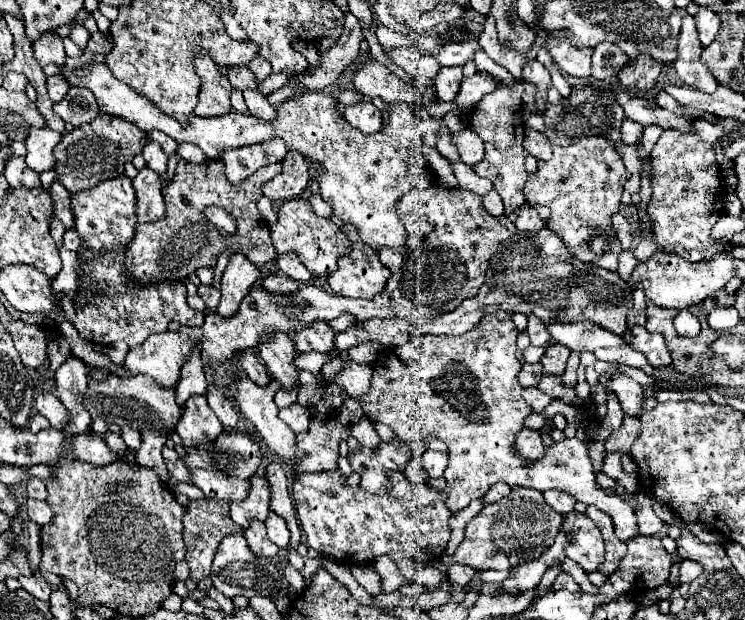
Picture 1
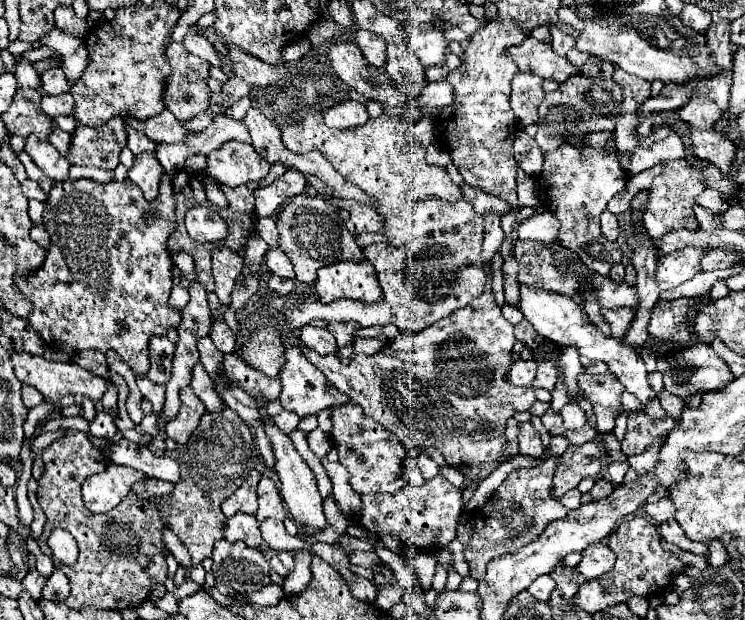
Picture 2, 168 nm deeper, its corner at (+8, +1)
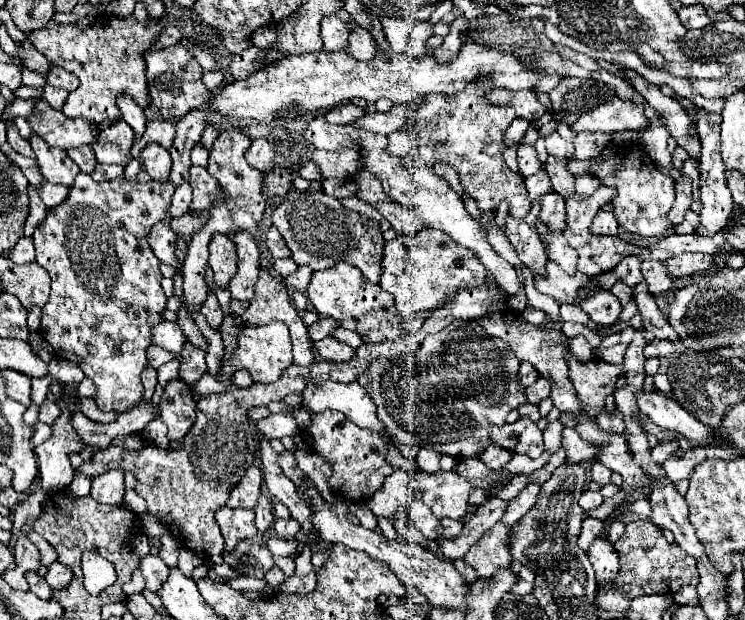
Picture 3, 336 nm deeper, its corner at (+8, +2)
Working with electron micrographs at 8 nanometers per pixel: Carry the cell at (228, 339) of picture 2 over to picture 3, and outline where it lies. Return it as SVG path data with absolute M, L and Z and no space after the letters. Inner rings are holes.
M208 292L208 298L206 298L206 302L202 304L202 310L200 310L200 312L202 312L204 318L208 320L208 326L212 326L214 330L220 330L224 314L222 314L222 308L220 308L220 304L218 304L214 292Z

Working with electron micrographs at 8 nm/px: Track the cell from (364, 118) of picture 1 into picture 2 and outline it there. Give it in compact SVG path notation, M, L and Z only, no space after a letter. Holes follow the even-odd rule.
M348 99L348 101L342 101L340 105L330 107L324 113L324 121L328 127L334 127L334 129L352 129L366 123L368 113L362 103Z

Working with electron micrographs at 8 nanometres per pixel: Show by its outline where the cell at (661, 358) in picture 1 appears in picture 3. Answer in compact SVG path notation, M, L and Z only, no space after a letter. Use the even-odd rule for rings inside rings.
M604 290L604 292L598 292L598 294L590 296L590 298L586 298L586 302L582 302L580 308L596 324L604 324L604 326L616 324L618 318L620 318L620 312L622 312L622 306L620 306L618 298L610 290Z

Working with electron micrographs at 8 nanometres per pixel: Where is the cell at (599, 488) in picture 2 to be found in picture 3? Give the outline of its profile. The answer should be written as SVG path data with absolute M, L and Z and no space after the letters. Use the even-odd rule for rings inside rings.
M598 462L590 468L590 474L592 474L592 480L598 482L600 486L608 486L610 484L610 470L606 470L606 466L598 466Z

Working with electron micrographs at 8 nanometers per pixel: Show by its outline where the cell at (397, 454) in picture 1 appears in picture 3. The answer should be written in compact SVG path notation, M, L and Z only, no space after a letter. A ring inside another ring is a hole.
M326 410L322 414L312 414L312 426L308 428L308 434L314 440L312 442L314 452L326 456L334 466L334 472L328 480L330 486L334 488L334 492L338 492L348 500L354 502L368 500L376 490L382 488L384 478L394 472L394 468L386 462L386 450L390 450L392 444L390 438L386 438L386 434L356 426L342 412Z

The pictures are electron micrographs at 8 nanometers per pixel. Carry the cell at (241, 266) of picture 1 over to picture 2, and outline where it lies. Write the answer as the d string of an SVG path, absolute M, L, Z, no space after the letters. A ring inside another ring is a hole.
M220 245L212 251L212 277L216 281L214 293L222 305L230 305L230 293L236 287L236 277L242 273L244 261L236 251Z

